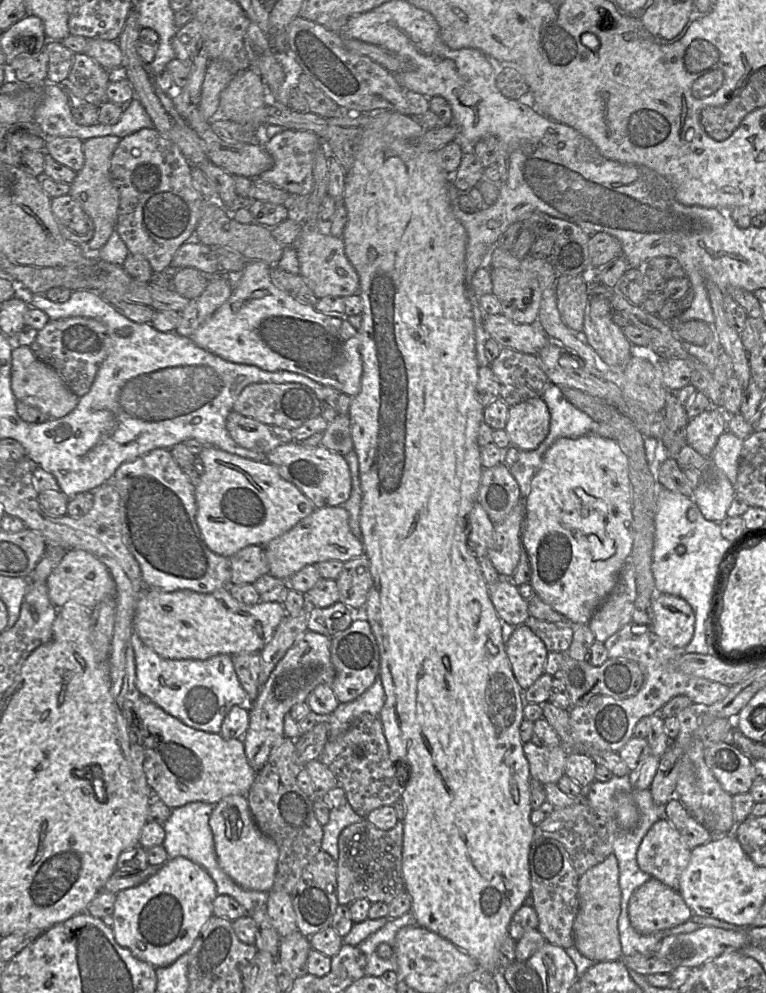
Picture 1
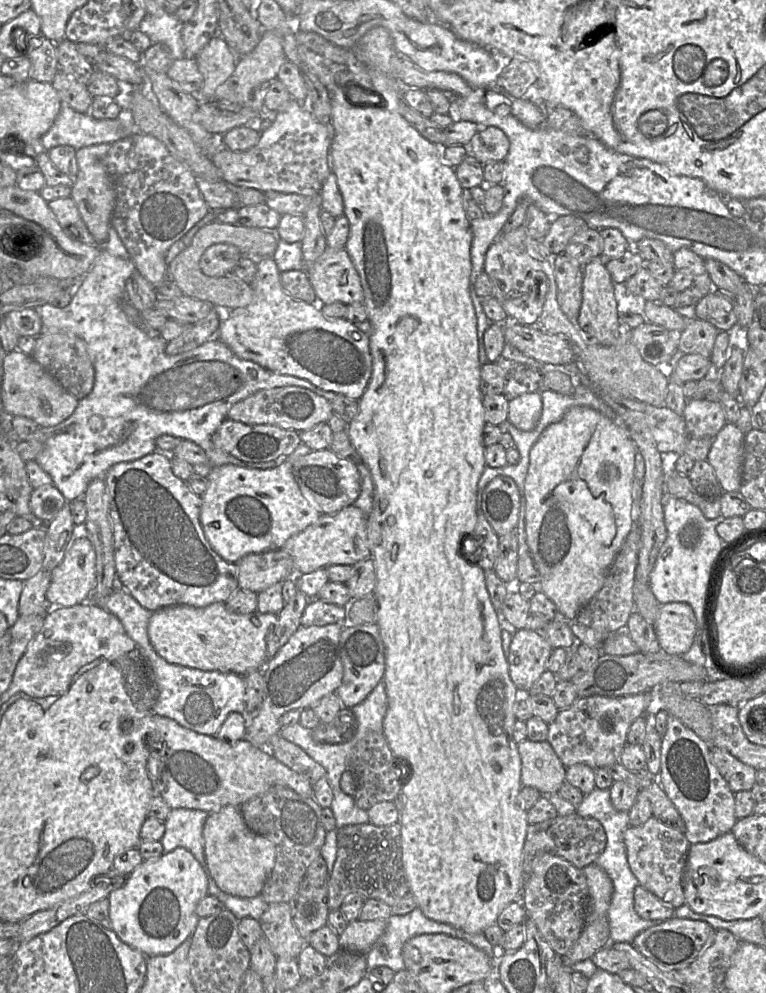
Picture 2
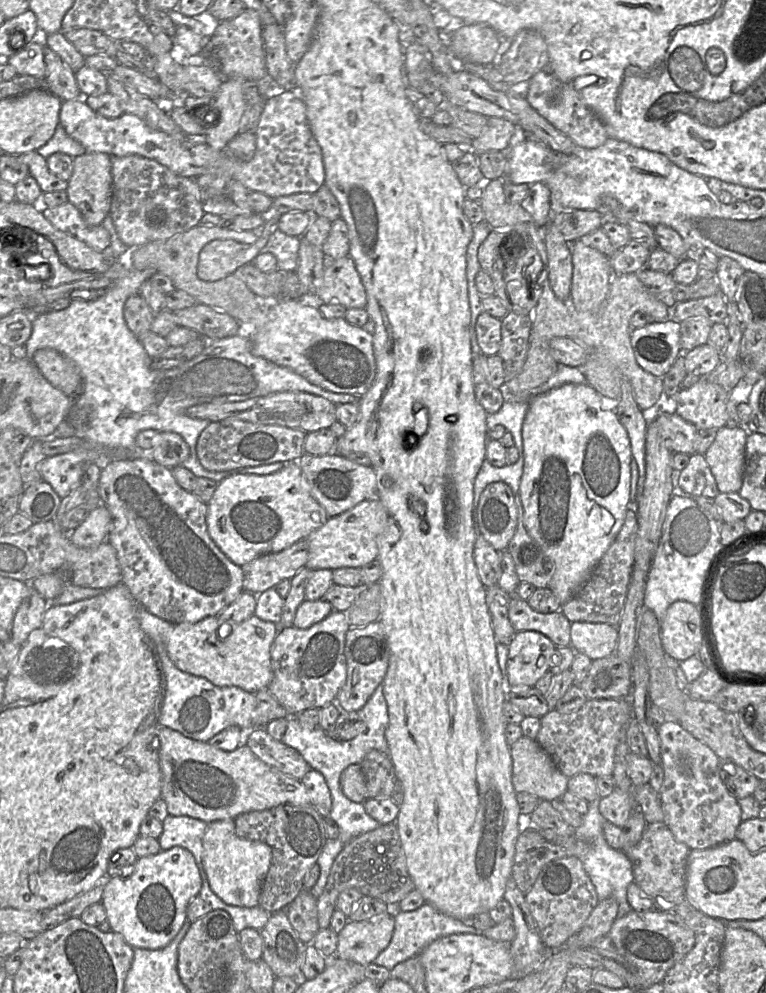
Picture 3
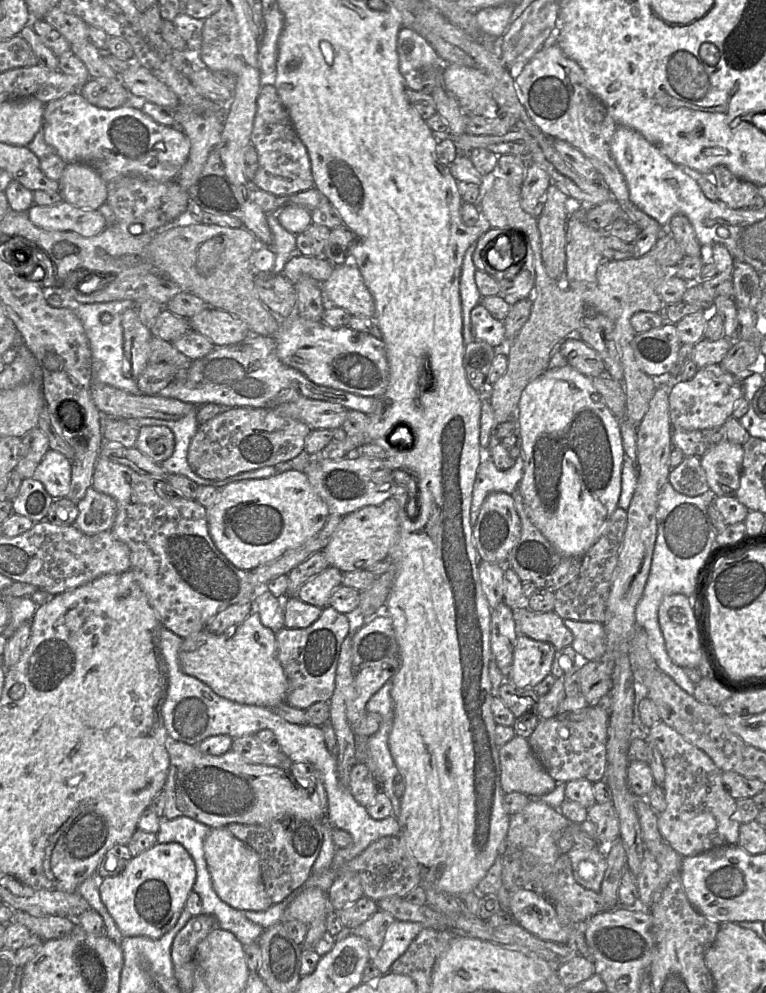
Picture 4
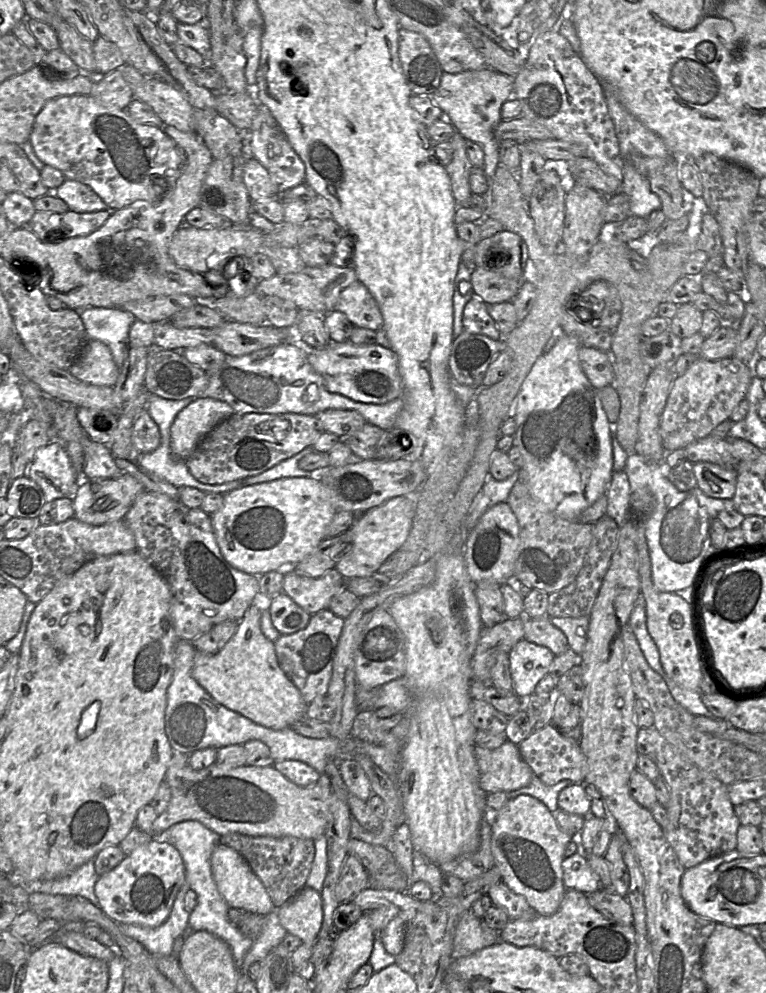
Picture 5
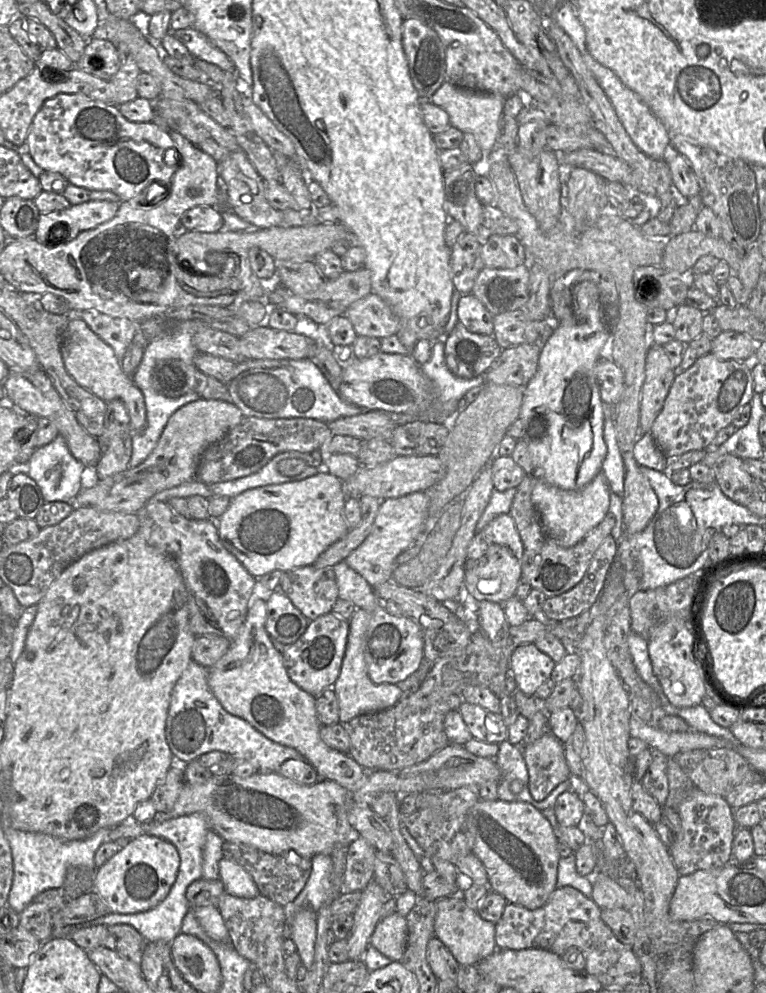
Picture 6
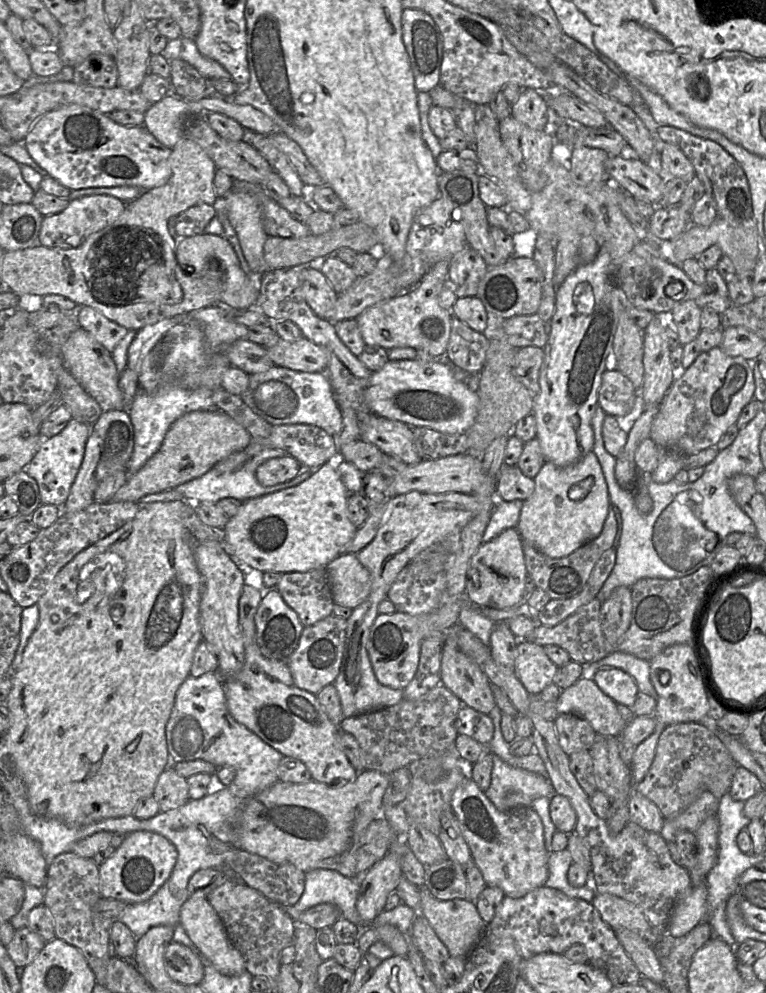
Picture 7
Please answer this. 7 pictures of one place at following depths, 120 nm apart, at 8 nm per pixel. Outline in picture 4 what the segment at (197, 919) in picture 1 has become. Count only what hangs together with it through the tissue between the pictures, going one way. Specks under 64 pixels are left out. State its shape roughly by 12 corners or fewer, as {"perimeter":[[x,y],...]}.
{"perimeter":[[156,843],[99,894],[124,937],[159,939],[195,880],[180,843]]}

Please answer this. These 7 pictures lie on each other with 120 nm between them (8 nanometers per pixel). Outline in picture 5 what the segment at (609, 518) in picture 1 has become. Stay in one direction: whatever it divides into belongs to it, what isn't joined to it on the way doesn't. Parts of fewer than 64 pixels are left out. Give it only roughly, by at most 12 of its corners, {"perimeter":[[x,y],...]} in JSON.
{"perimeter":[[557,333],[515,398],[531,495],[567,521],[606,495],[613,425]]}

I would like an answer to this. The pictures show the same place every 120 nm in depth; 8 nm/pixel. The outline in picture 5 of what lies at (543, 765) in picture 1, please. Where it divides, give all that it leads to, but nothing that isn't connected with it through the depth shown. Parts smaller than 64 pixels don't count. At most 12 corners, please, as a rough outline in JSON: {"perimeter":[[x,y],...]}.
{"perimeter":[[518,745],[475,746],[486,793],[520,789],[534,776]]}

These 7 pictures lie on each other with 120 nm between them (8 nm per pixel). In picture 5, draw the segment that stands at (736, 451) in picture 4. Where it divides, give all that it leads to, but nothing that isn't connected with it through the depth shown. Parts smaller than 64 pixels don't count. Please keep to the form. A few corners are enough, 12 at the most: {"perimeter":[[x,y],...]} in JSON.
{"perimeter":[[710,462],[693,463],[699,488],[731,500],[737,471]]}

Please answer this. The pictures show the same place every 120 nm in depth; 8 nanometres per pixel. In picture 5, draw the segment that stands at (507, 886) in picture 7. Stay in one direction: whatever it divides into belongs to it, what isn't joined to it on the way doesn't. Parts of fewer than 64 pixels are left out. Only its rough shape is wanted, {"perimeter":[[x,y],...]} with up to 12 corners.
{"perimeter":[[530,795],[492,813],[501,881],[539,915],[567,889],[573,836]]}

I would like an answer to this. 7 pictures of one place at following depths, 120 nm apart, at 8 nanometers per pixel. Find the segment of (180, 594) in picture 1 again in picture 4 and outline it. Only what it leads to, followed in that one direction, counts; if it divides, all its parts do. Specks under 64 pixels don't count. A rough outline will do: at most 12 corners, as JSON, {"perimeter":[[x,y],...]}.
{"perimeter":[[253,611],[184,638],[181,670],[230,701],[274,708],[288,680]]}

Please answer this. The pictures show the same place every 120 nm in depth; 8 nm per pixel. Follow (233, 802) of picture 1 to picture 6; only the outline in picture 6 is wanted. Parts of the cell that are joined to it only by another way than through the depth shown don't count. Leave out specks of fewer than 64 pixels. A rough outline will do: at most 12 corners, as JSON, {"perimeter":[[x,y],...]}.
{"perimeter":[[223,857],[219,879],[225,892],[240,898],[260,894],[251,875]]}

